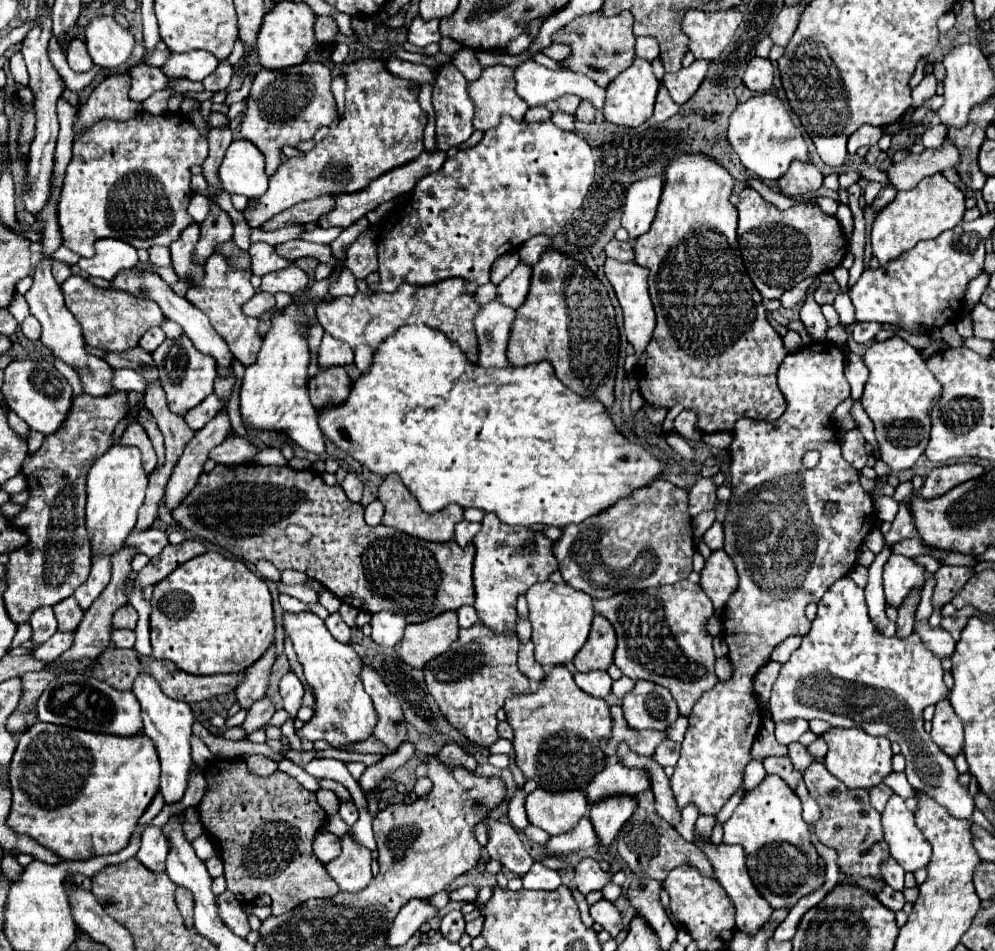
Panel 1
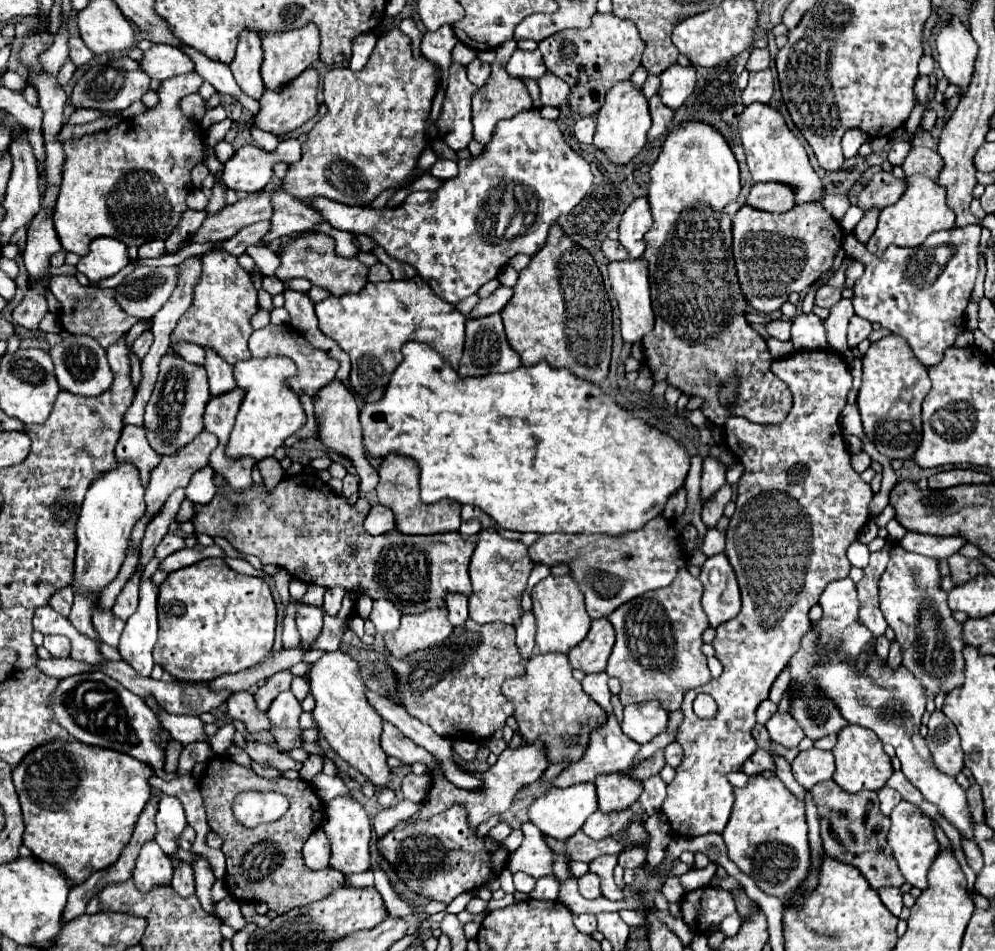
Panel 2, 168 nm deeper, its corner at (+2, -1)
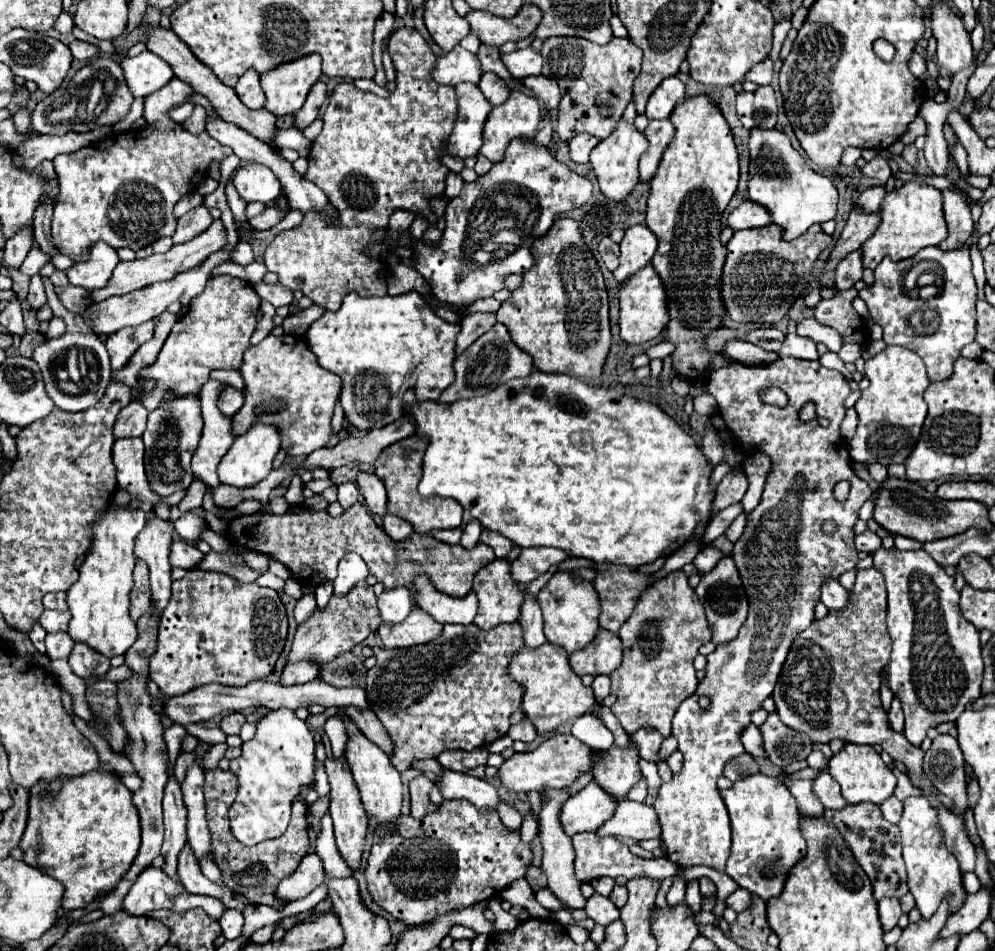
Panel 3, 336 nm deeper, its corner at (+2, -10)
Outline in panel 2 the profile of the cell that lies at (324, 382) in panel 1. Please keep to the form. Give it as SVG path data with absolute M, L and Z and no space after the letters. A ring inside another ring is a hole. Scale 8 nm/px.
M333 380L331 384L327 384L325 388L319 390L313 404L315 404L315 412L317 412L317 422L319 422L319 436L321 436L319 440L329 450L335 450L335 452L339 452L339 454L343 454L351 460L351 464L357 470L357 476L361 478L361 484L359 484L361 492L375 490L375 486L379 482L379 476L377 476L377 470L369 464L369 460L365 456L365 450L363 450L363 432L361 432L361 422L359 422L359 406L357 406L357 400L353 398L353 394L339 380Z

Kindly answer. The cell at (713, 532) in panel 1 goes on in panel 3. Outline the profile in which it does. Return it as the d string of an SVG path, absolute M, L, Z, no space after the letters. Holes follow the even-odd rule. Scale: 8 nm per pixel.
M707 545L707 547L703 547L697 553L697 557L693 559L693 565L699 569L699 573L707 573L707 571L711 571L719 563L721 557L723 557L723 553L717 547Z

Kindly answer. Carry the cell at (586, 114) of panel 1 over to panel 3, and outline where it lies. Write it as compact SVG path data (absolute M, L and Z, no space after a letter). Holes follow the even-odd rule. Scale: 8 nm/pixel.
M577 135L569 141L569 155L575 163L587 163L591 149L599 143L597 137L591 135Z

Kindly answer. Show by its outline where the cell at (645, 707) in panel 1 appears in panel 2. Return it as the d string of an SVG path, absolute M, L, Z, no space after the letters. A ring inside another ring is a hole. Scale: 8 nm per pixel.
M645 702L625 708L621 730L637 744L651 742L667 728L667 714L659 702Z

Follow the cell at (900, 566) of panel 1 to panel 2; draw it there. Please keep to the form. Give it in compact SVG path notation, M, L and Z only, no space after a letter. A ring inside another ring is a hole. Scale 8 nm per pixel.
M899 544L891 548L885 574L879 580L879 602L885 620L895 630L895 640L903 652L903 666L921 682L927 700L937 694L949 694L965 680L963 624L953 618L947 606L947 592L941 588L939 562L915 552L903 550Z

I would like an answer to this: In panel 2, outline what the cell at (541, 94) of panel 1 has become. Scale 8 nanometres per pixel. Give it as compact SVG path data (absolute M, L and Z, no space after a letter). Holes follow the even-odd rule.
M515 50L511 56L511 62L507 62L507 72L513 78L535 78L539 80L541 74L545 74L545 66L541 64L541 52L525 52L525 50Z

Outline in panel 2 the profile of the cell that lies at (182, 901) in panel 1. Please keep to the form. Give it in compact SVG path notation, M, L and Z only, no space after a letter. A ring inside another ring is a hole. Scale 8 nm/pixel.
M179 862L173 874L173 890L187 898L189 894L195 892L195 876L193 876L193 866L189 862Z

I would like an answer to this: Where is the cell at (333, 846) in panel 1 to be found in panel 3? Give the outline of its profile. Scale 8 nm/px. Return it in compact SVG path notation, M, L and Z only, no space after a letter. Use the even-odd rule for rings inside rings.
M307 853L305 859L301 859L297 871L283 879L277 887L277 897L285 901L295 901L301 897L307 897L317 885L321 885L325 879L323 875L323 861L317 853Z

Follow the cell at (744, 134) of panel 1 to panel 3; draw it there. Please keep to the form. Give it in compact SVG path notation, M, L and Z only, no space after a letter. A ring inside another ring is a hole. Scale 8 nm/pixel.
M755 127L751 131L749 137L749 153L751 153L751 167L749 167L749 199L765 205L771 213L773 223L783 227L783 239L795 239L799 235L803 235L813 223L823 223L835 217L837 211L837 189L833 187L831 179L827 179L825 175L813 171L805 159L793 149L789 137L779 131L779 129L759 129Z

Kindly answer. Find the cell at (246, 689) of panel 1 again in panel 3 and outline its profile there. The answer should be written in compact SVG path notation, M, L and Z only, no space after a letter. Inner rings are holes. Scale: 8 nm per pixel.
M239 711L229 713L229 715L223 717L223 721L221 721L221 729L223 729L227 735L237 735L239 729L241 729L241 719L243 719L243 715L241 715Z

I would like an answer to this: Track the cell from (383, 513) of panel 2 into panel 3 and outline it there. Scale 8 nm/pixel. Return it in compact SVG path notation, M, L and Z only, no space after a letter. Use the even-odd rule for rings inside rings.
M385 515L383 517L383 531L393 539L393 541L403 541L413 533L411 523L395 517L395 515Z

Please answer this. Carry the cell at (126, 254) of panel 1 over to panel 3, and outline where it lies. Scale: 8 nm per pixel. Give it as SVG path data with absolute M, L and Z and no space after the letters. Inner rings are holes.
M95 243L89 253L89 259L75 263L67 271L69 283L79 285L87 291L101 289L111 279L111 273L117 267L117 263L119 263L117 249L109 247L107 243Z

